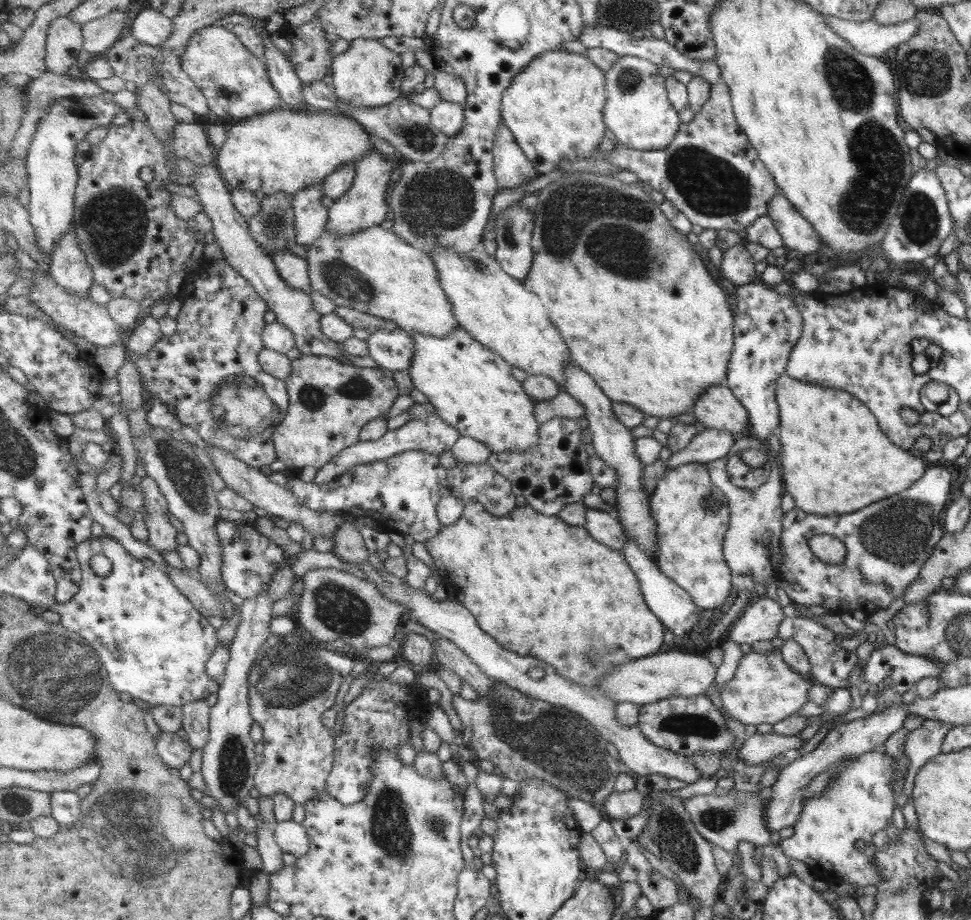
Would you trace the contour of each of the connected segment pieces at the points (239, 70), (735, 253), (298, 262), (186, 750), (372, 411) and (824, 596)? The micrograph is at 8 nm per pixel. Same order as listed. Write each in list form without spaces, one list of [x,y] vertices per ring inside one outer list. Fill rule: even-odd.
[[[206,26],[194,34],[192,45],[182,56],[183,67],[208,97],[218,116],[250,118],[288,107],[282,94],[272,83],[264,59],[245,45],[234,30],[222,26]]]
[[[744,242],[723,251],[719,269],[723,276],[735,285],[756,282],[756,278],[761,278],[759,271],[754,272],[754,259],[751,257],[751,251],[747,250]]]
[[[288,250],[276,254],[273,259],[280,274],[286,278],[286,282],[290,282],[300,290],[310,292],[313,289],[310,264],[306,258],[299,257]]]
[[[163,731],[160,737],[156,737],[156,744],[158,744],[160,756],[164,762],[174,770],[180,770],[186,764],[190,764],[192,756],[194,756],[195,747],[193,744],[189,739],[184,740],[177,733]]]
[[[302,354],[293,361],[294,372],[287,382],[291,406],[287,418],[275,433],[280,461],[289,468],[312,466],[321,470],[344,450],[360,443],[363,429],[378,418],[385,418],[403,395],[394,371],[384,367],[358,367],[340,359]]]
[[[944,467],[927,468],[920,479],[900,494],[884,498],[880,502],[872,502],[870,506],[852,514],[822,516],[794,507],[783,513],[781,519],[780,563],[775,579],[780,580],[782,590],[791,602],[798,605],[823,606],[836,615],[862,610],[867,617],[875,611],[885,610],[896,598],[903,596],[906,587],[918,577],[920,568],[932,554],[936,543],[944,537],[940,514],[945,510],[950,488],[952,479]],[[816,534],[834,536],[846,545],[846,558],[842,566],[828,565],[813,553],[809,542]]]

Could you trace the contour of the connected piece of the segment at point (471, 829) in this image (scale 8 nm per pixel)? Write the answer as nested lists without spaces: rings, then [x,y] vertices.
[[[476,781],[468,786],[465,797],[466,812],[464,813],[463,822],[462,852],[464,852],[464,860],[466,860],[467,866],[471,866],[474,852],[468,842],[469,838],[474,836],[474,832],[482,828],[482,821],[486,818],[486,810],[484,810],[485,796]]]

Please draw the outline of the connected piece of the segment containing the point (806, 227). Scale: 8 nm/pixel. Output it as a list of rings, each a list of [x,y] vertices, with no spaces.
[[[780,192],[768,201],[765,215],[774,223],[787,250],[796,249],[805,255],[817,254],[824,245],[812,224]]]

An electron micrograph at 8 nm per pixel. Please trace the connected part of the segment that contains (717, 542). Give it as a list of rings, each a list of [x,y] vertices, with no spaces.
[[[691,463],[669,470],[652,495],[652,514],[657,525],[657,540],[660,546],[660,558],[657,564],[672,580],[685,588],[694,598],[694,602],[707,616],[710,616],[708,614],[710,608],[724,604],[732,586],[730,586],[730,568],[723,554],[724,536],[729,528],[728,500],[723,491],[714,486],[706,463]]]

